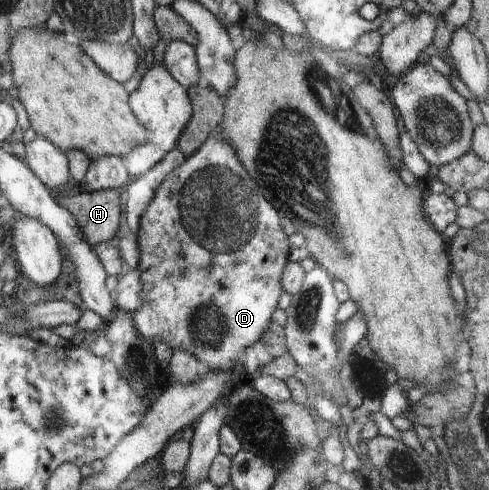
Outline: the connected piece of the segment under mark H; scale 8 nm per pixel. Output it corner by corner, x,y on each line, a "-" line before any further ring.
101,190
92,194
80,193
71,200
60,192
50,192
52,198
74,212
82,238
92,247
110,241
119,225
120,190

